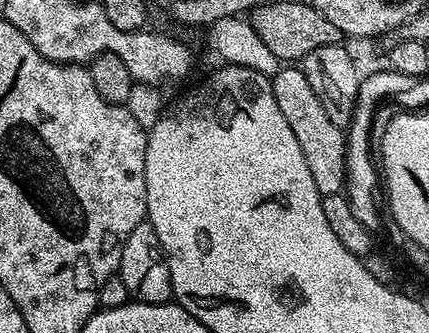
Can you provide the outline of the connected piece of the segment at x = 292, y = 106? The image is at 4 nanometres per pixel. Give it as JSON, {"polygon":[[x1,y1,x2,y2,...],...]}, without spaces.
{"polygon":[[282,66,272,77,272,81,275,105,279,105,287,125,291,125,291,133,295,133,295,141,299,141,299,149,303,149,303,158,307,160,307,169,311,169,315,189,319,189,321,195,342,194,346,190,346,132,339,125,335,125,331,117,327,117,319,97,315,97,315,89,311,89,311,81,307,81,300,66]]}

